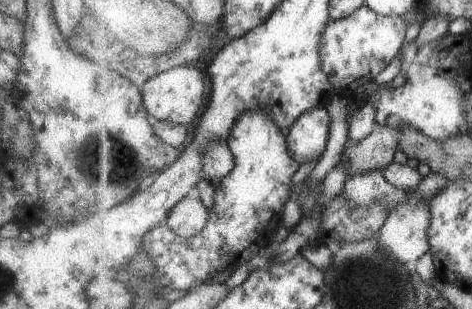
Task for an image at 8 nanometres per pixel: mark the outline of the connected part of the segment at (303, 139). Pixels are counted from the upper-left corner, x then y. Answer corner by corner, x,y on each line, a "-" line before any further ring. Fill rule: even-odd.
316,108
304,113
289,129
287,146
300,159
301,164
308,161
319,161
326,151
331,131
331,115
324,108

